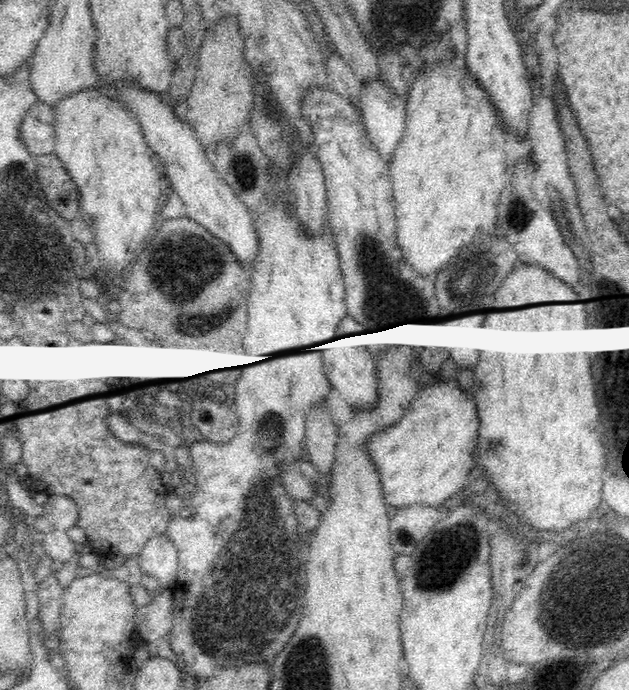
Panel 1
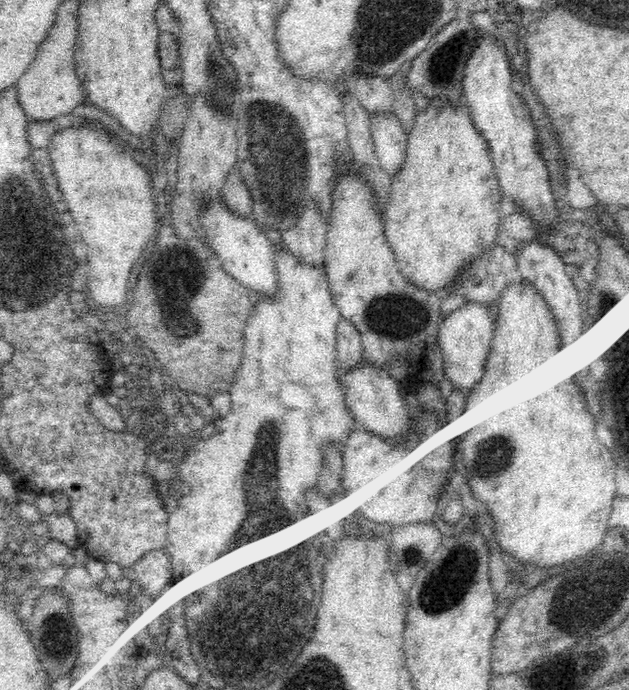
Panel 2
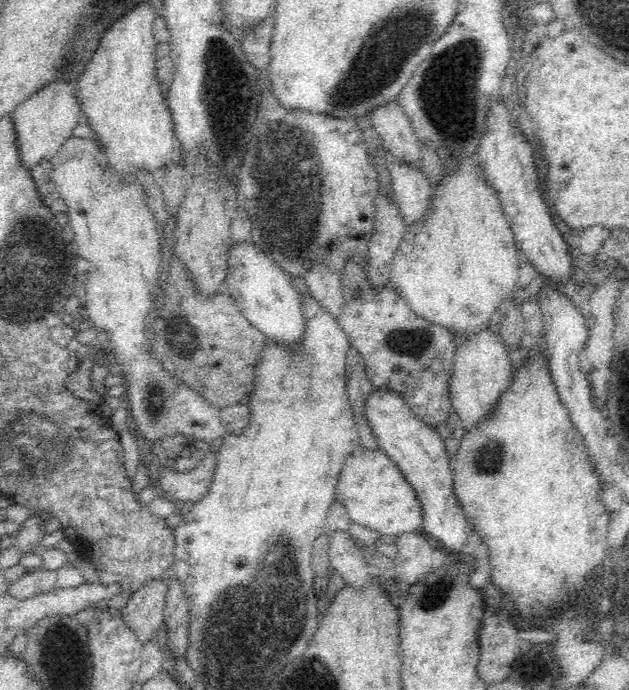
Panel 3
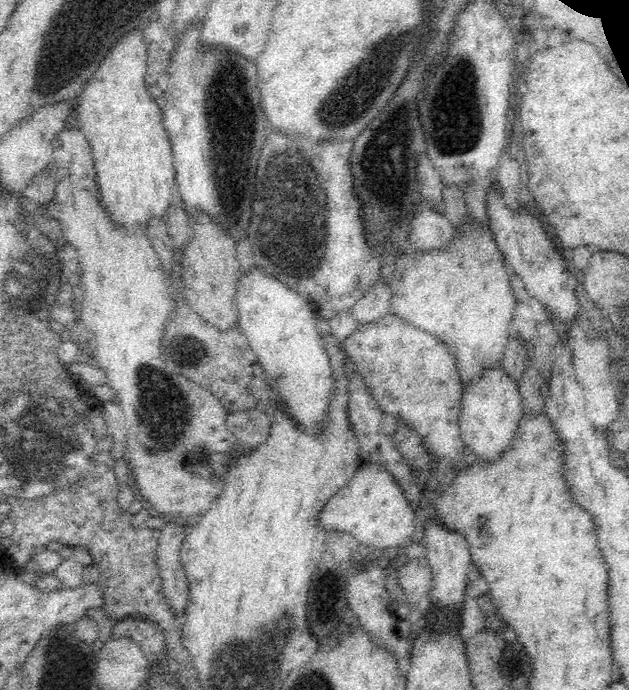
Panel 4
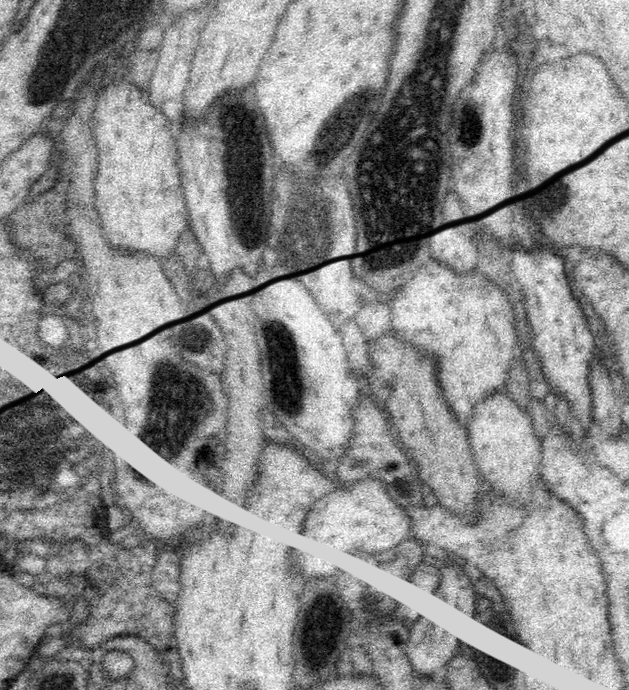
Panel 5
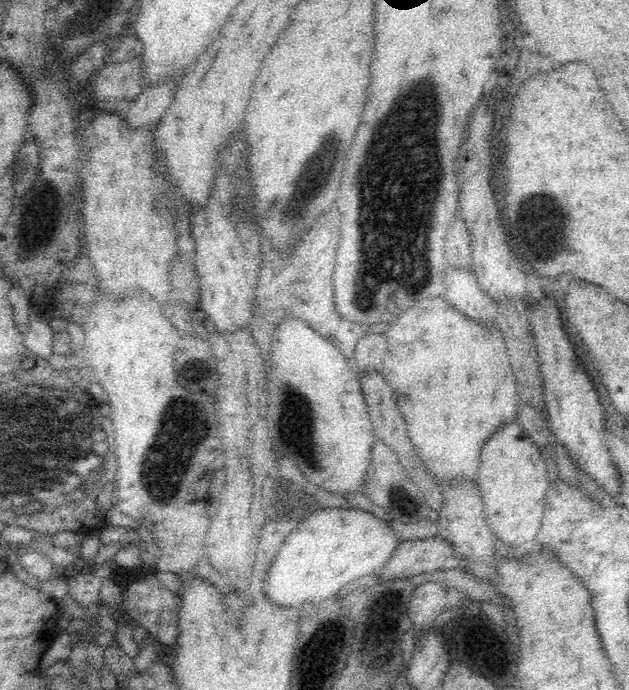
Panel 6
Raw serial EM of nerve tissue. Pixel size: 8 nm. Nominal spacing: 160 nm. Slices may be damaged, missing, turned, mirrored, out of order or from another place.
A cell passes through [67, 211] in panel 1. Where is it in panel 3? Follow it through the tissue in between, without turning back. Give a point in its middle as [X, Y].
[41, 174]

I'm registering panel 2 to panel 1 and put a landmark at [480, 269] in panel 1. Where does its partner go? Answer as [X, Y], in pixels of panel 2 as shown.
[470, 255]

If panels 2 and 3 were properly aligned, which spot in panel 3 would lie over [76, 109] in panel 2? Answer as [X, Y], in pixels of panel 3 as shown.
[80, 115]

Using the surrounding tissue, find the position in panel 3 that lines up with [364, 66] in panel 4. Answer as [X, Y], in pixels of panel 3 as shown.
[364, 66]

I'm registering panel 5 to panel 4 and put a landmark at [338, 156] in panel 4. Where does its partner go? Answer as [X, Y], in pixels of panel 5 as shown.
[346, 154]

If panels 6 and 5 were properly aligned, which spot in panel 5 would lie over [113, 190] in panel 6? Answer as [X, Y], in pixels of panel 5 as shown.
[120, 187]

